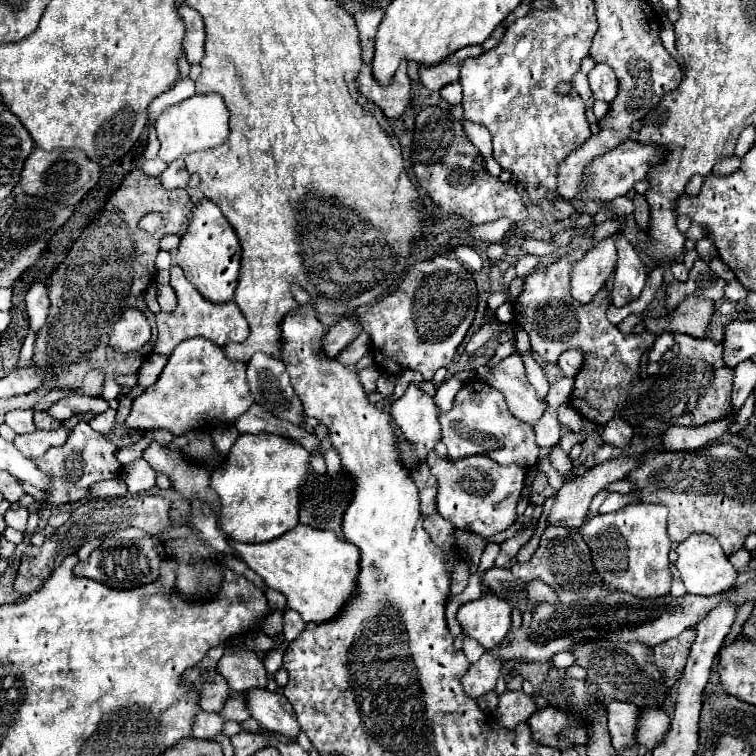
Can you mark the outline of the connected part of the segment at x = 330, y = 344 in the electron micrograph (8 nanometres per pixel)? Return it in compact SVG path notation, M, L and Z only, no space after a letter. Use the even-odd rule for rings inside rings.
M341 318L337 320L329 332L325 334L323 340L323 350L327 352L327 356L337 356L343 348L347 348L353 340L357 338L357 326L355 320L351 318Z

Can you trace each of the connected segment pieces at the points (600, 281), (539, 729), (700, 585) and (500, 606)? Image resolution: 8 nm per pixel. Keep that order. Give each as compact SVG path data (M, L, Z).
M609 236L599 240L593 250L589 250L581 262L573 266L571 272L571 294L581 304L591 302L591 298L605 286L609 274L613 272L617 262L617 246L615 238Z
M553 706L537 710L527 722L531 726L535 742L557 750L585 746L591 738L587 720L569 716L569 712L561 712Z
M695 532L687 540L683 540L677 546L677 562L675 562L681 580L687 588L689 594L699 594L699 596L715 596L719 592L725 592L731 588L737 580L737 570L729 564L727 554L721 550L719 542L715 536L709 536L705 532Z
M485 594L479 600L467 602L457 610L463 636L477 640L485 650L501 644L511 628L511 608L505 600Z

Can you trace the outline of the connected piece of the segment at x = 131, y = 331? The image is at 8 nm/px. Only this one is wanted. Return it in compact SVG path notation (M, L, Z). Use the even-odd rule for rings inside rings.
M127 308L111 332L109 346L113 346L117 352L131 352L147 344L149 338L151 326L145 314L139 308Z

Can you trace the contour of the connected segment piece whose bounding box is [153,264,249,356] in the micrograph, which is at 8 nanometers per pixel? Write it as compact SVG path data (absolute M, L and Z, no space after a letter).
M177 264L171 266L171 288L177 294L179 304L177 304L175 312L171 312L171 314L163 314L161 312L161 314L155 316L155 324L157 324L157 332L159 332L157 342L155 342L155 350L153 350L155 354L167 356L169 352L173 352L173 348L179 342L183 342L187 338L195 338L195 336L211 340L217 346L227 346L229 342L243 342L243 340L247 340L249 326L247 326L247 320L245 320L241 308L235 302L213 304L213 302L207 302L205 298L201 298L201 294L185 278L183 270Z

